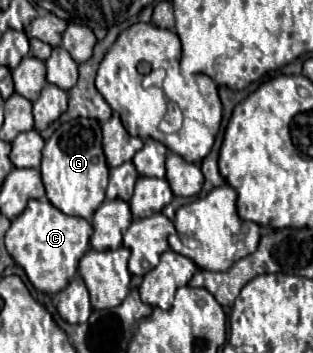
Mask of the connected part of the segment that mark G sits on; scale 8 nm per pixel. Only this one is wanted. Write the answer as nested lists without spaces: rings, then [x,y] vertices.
[[[74,119],[64,123],[42,151],[42,181],[48,201],[66,215],[92,219],[98,205],[104,201],[108,185],[108,165],[102,153],[100,123],[90,119]]]

